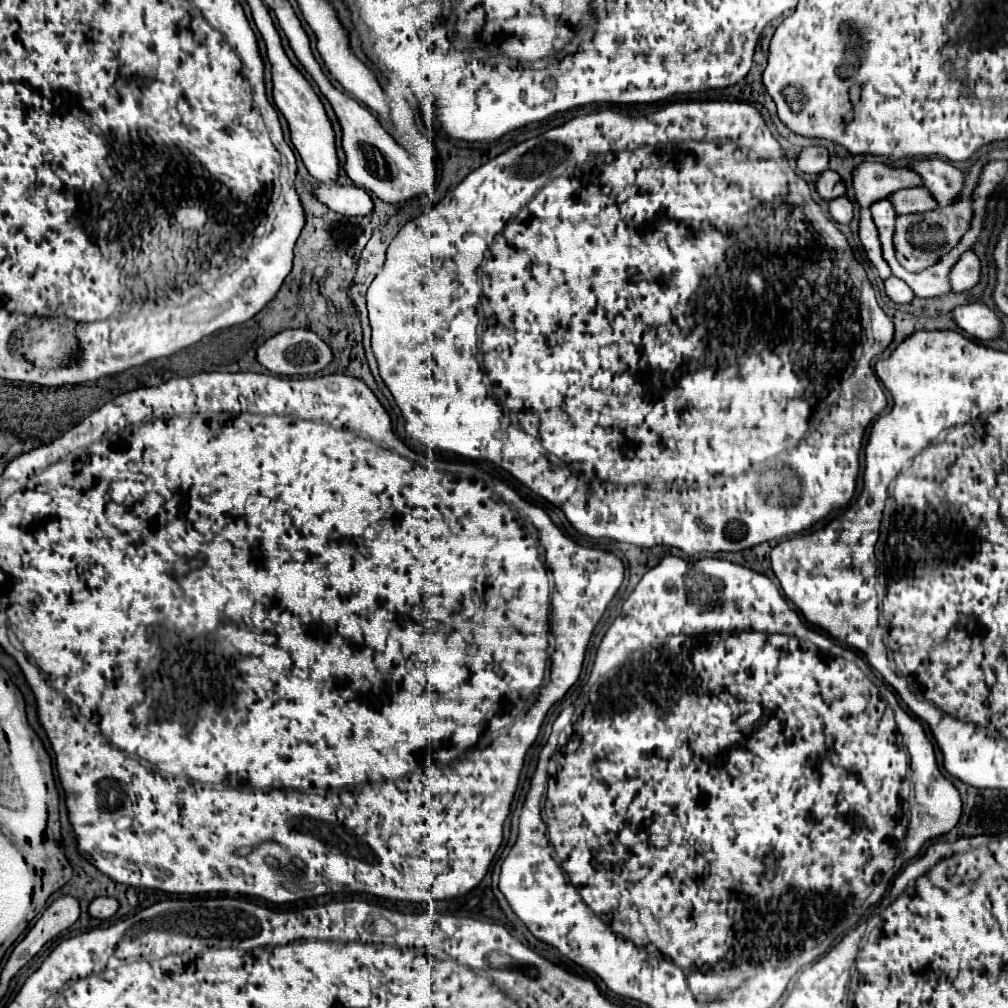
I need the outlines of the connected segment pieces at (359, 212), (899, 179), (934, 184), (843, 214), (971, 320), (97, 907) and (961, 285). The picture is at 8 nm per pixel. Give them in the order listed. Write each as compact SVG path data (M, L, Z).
M328 183L316 187L314 193L318 195L318 199L322 199L322 203L326 203L326 207L346 217L366 217L374 211L370 195L356 185Z
M864 161L852 175L856 199L862 207L870 207L876 201L888 199L892 193L910 187L924 187L922 179L906 167L890 167L884 163Z
M924 159L914 163L914 171L924 179L926 189L932 191L940 207L948 207L958 201L958 195L964 187L964 175L960 169L942 159Z
M838 197L830 201L830 215L842 223L848 225L854 219L854 203L848 197Z
M980 303L962 305L962 307L956 307L952 311L952 315L954 315L956 323L976 339L990 341L990 339L998 339L1002 335L1000 317L986 305L980 305Z
M96 897L90 903L90 915L96 919L108 919L118 911L118 901L114 897Z
M966 251L966 255L962 255L962 259L956 263L954 271L950 273L954 291L962 293L962 291L970 291L972 287L976 287L980 281L980 269L982 269L982 263L976 257L976 253Z

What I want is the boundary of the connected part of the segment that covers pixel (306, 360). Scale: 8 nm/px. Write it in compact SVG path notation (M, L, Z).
M288 329L274 337L270 337L260 349L258 349L258 361L270 369L276 375L314 375L322 371L332 361L332 349L314 333L308 329Z

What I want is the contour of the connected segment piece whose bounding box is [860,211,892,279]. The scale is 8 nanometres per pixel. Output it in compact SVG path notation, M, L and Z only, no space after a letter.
M860 211L860 241L868 253L868 259L876 265L878 273L882 279L892 277L892 271L888 267L888 263L882 257L882 243L878 239L878 227L872 221L870 211Z

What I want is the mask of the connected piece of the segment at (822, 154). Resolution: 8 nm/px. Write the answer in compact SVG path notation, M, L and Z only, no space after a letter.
M814 145L814 147L806 147L800 157L798 157L798 169L802 173L808 173L808 175L820 175L828 169L828 159L830 159L830 153L826 147L822 145Z

